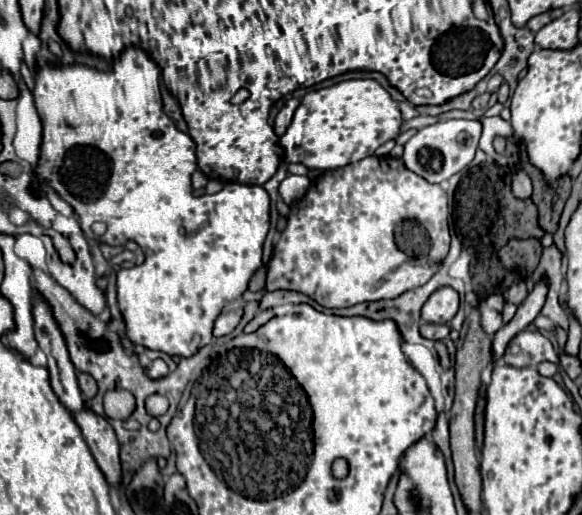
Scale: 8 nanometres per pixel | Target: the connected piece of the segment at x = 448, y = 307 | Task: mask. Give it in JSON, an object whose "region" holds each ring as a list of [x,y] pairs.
{"region":[[[437,288],[425,302],[425,306],[421,308],[421,318],[425,322],[433,322],[433,324],[447,324],[459,308],[459,294],[449,288]]]}

